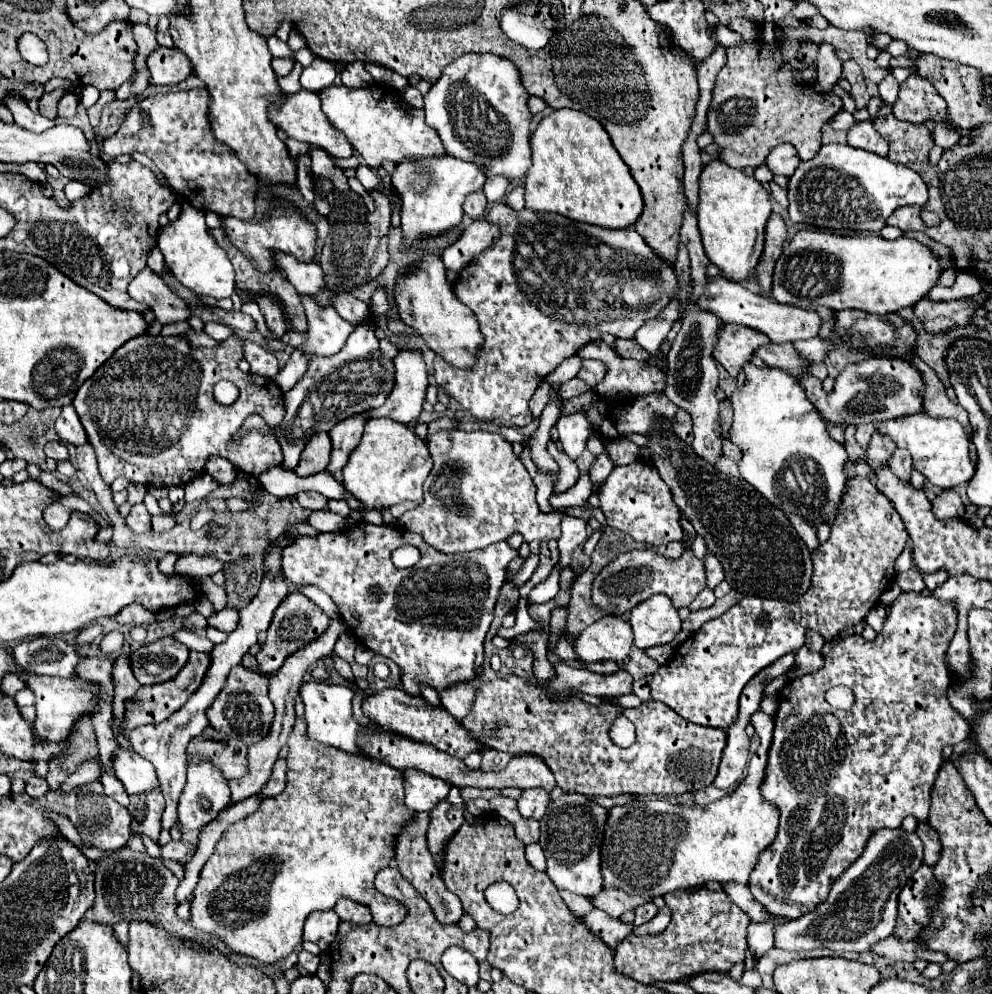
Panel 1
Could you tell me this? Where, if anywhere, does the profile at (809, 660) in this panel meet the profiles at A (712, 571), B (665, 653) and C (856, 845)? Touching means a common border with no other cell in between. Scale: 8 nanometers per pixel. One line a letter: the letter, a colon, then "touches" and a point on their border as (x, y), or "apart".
A: apart
B: apart
C: touches (811, 672)

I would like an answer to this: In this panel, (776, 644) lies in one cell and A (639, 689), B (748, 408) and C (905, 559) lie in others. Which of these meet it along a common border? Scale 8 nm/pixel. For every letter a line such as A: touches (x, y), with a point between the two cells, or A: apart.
A: touches (650, 687)
B: touches (841, 500)
C: touches (897, 558)

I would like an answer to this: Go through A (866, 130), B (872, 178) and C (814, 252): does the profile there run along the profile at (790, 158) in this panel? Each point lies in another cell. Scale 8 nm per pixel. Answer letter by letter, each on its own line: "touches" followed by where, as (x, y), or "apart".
A: apart
B: touches (795, 170)
C: apart

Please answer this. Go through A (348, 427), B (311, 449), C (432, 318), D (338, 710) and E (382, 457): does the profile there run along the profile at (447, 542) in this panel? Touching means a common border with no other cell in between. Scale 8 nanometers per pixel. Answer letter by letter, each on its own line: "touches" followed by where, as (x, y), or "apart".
A: apart
B: apart
C: apart
D: apart
E: touches (429, 473)

